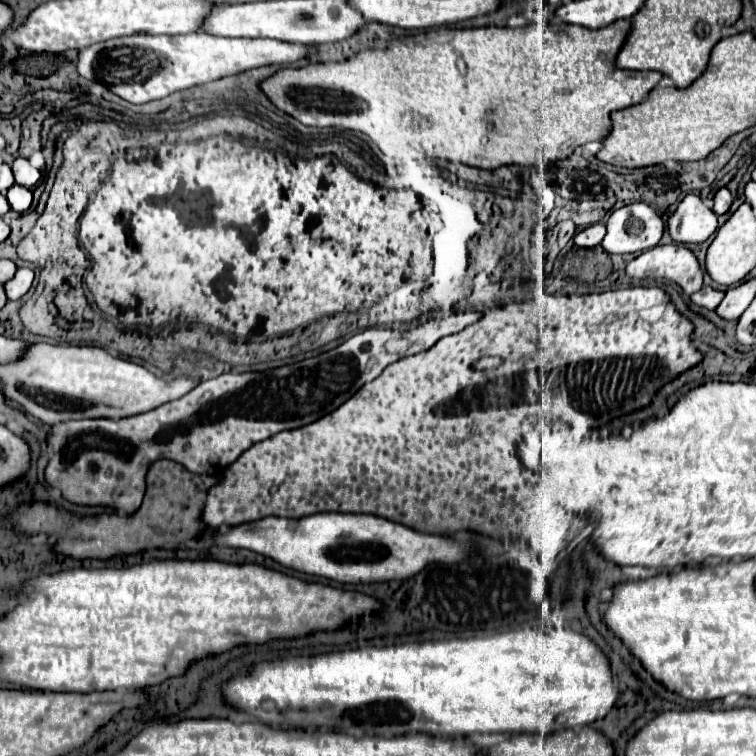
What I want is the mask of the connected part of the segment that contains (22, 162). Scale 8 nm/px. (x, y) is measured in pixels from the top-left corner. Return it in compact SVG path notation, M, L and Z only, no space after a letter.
M20 156L12 162L12 172L14 172L16 184L20 184L24 188L32 188L40 180L40 170L32 168L30 162L26 158L20 158Z

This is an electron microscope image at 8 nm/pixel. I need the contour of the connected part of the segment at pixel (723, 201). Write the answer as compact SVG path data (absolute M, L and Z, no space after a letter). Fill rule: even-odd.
M720 188L718 192L716 192L716 196L714 196L714 212L716 214L726 214L728 210L730 210L730 206L732 206L732 202L734 202L734 194L728 190L728 188Z

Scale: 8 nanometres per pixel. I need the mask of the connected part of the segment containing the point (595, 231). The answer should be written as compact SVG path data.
M598 222L598 224L592 224L588 228L582 228L574 236L574 242L580 248L594 248L594 246L598 246L604 240L604 236L606 236L606 226Z

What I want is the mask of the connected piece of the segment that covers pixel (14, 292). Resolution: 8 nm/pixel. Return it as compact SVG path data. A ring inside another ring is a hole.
M18 268L16 276L4 284L8 300L20 300L30 290L32 280L34 280L34 272L30 268Z

